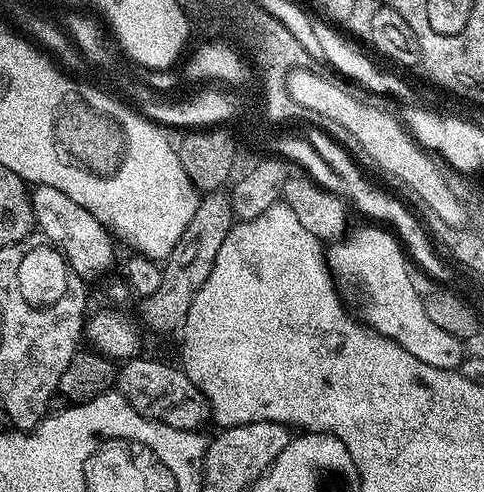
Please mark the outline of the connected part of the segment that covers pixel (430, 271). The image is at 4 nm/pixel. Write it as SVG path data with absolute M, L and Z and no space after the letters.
M310 128L304 132L304 137L314 146L314 149L320 152L326 163L339 174L346 184L348 197L345 201L351 204L362 214L370 217L367 219L382 223L389 226L397 239L402 243L407 251L407 255L411 261L420 269L426 276L440 284L448 284L454 276L453 268L447 262L440 258L436 252L429 236L422 228L421 219L414 213L404 202L403 204L392 195L384 192L382 189L374 186L361 172L357 164L352 160L351 154L347 147L339 144L333 139L329 131L320 128Z

